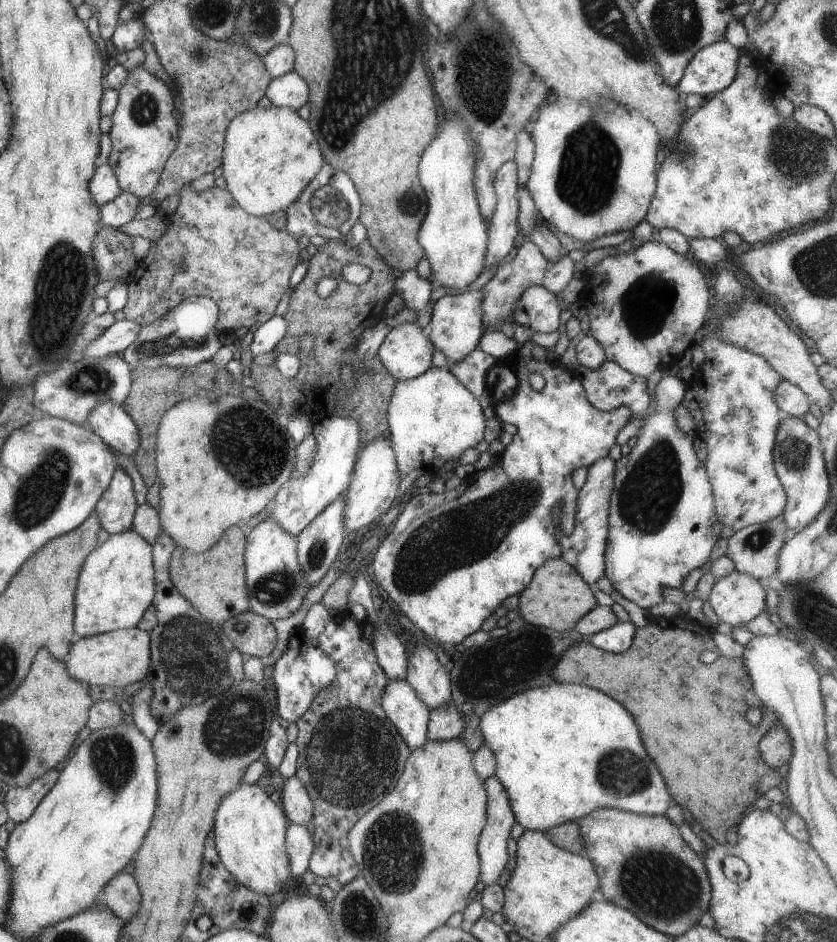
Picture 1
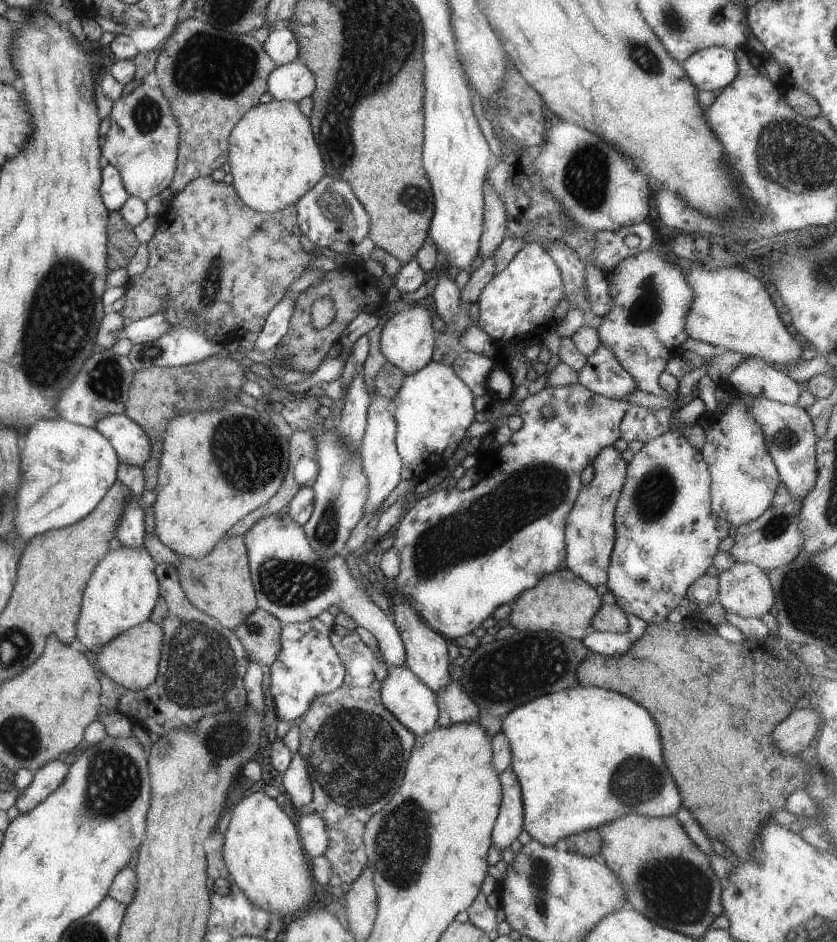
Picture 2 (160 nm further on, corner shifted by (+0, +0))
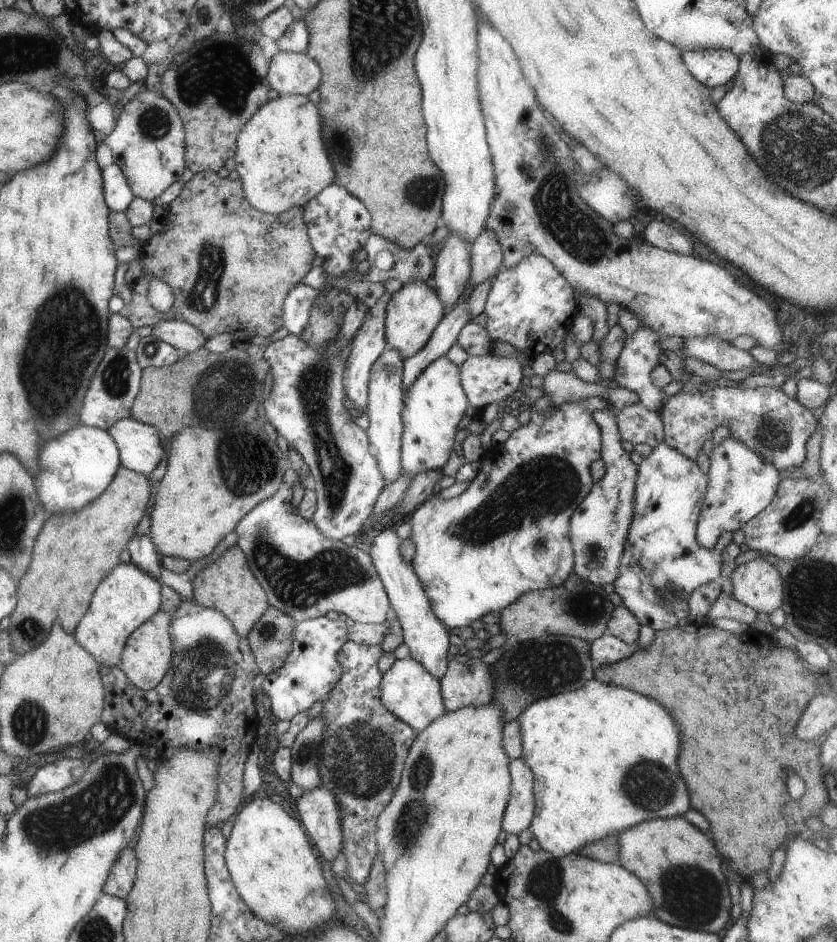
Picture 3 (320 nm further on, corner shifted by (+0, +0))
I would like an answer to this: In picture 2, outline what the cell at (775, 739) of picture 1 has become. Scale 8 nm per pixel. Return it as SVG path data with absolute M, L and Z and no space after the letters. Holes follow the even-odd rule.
M813 704L793 709L773 730L775 744L786 754L800 753L821 728L820 714Z

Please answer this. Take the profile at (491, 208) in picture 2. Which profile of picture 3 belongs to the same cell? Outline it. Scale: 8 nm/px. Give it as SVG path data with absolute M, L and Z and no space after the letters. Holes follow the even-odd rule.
M483 229L470 244L470 275L468 281L476 287L496 275L502 266L502 250L495 235Z

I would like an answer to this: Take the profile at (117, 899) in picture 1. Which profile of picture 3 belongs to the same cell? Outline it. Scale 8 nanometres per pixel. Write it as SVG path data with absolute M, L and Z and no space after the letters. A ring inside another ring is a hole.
M129 847L122 848L115 862L109 868L102 892L125 900L133 884L135 873L136 856L134 850Z

